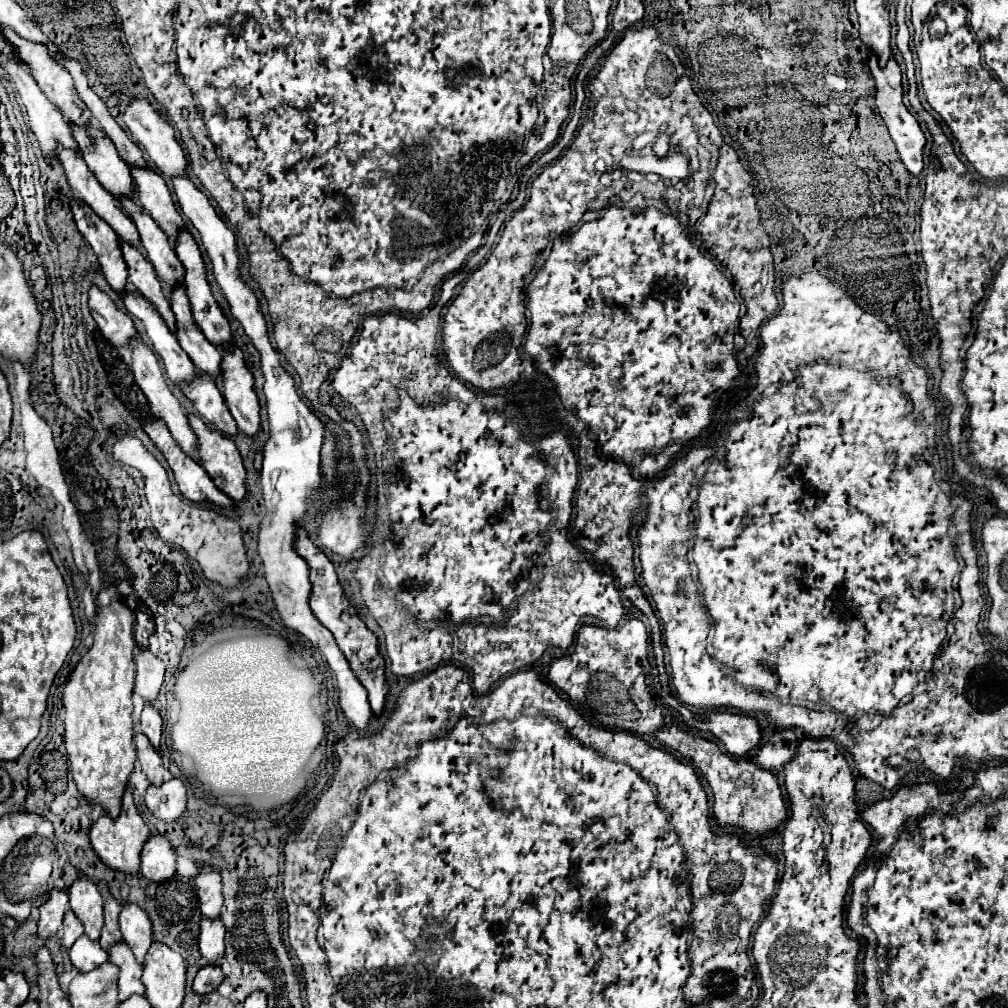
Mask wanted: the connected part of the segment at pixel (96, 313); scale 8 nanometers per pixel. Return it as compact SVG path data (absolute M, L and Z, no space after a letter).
M90 286L88 306L90 306L90 314L98 322L104 338L110 340L114 346L118 346L118 344L128 346L130 338L138 336L132 318L126 312L122 312L116 306L116 302L108 294L104 294L98 286Z

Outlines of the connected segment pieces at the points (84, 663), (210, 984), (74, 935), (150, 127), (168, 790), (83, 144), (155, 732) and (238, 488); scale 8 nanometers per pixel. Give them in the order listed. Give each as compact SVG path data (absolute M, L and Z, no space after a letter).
M112 598L108 608L98 608L94 620L94 646L90 652L78 662L72 672L66 688L64 688L64 744L72 766L72 778L76 782L78 792L86 798L88 804L100 806L110 818L118 818L122 810L122 796L128 786L128 778L136 764L134 750L134 730L132 730L132 680L134 680L134 658L132 648L136 644L132 636L134 616L128 606L120 606L118 598Z
M204 966L198 970L196 978L194 978L194 984L192 984L192 990L196 994L208 994L208 992L214 992L224 980L224 972L220 966Z
M66 908L64 924L62 924L62 930L60 930L62 946L64 946L64 948L70 948L70 946L78 940L80 934L84 934L84 926L82 926L82 922L76 918L76 914L74 914L70 908Z
M132 96L130 98L130 104L128 104L126 112L124 112L124 122L126 122L132 138L138 144L142 144L142 148L146 150L150 162L164 176L180 176L180 174L186 174L188 162L186 162L186 156L184 156L184 152L182 152L182 148L180 148L180 144L178 144L178 140L174 136L174 128L166 122L164 114L156 106L152 106L152 102L148 98L144 98L144 96Z
M168 776L164 780L162 786L148 786L146 790L146 806L148 810L164 820L164 822L172 822L176 818L182 816L182 812L186 810L186 788L182 784L182 780Z
M72 124L72 136L82 150L88 168L96 174L98 182L116 198L120 192L132 196L132 176L128 164L118 156L116 146L102 128L96 126L76 126Z
M150 702L144 704L144 710L140 714L140 722L142 722L142 732L148 736L148 740L152 742L154 748L160 748L160 728L162 728L162 716L158 712L158 708Z
M188 416L190 426L198 438L200 464L216 484L220 492L232 500L244 500L246 496L246 470L232 438L218 430L210 430L198 416Z

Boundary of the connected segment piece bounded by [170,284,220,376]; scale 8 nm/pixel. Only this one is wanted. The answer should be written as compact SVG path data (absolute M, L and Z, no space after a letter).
M176 284L170 294L170 308L176 318L176 338L182 346L182 350L190 356L196 368L202 372L208 372L210 376L218 376L220 372L220 350L206 340L206 336L200 332L198 324L192 318L188 296L184 292L184 286Z

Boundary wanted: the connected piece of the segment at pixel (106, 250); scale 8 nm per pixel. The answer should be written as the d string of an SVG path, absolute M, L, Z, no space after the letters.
M70 198L70 210L74 214L74 222L80 234L96 252L104 278L118 294L124 294L128 270L126 270L126 262L122 258L122 250L118 244L118 234L80 198Z

